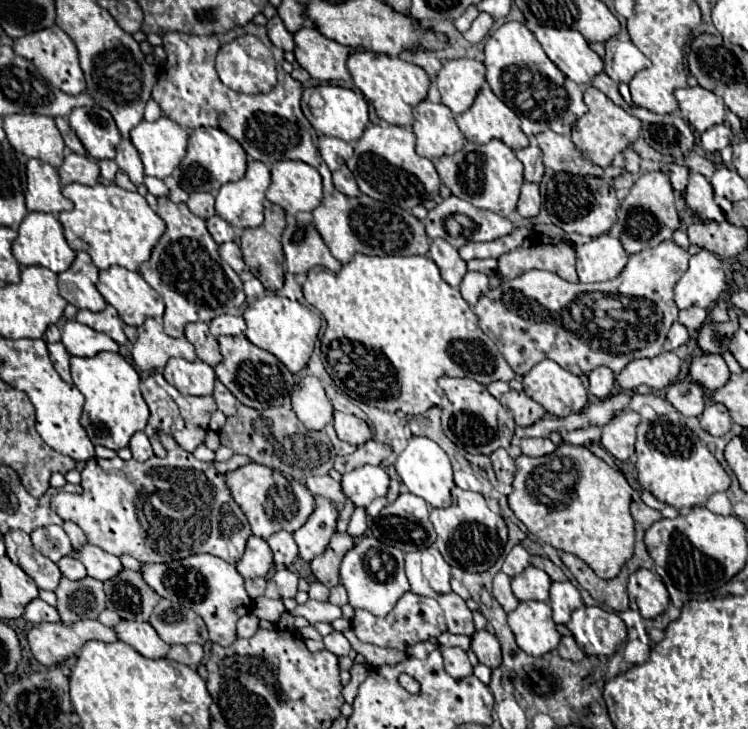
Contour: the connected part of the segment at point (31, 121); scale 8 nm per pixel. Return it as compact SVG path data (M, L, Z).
M10 114L4 118L4 132L14 150L28 158L40 158L58 168L64 158L64 140L54 118L40 114Z

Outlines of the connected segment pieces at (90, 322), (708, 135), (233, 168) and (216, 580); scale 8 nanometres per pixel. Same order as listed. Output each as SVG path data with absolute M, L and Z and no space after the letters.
M106 306L106 310L102 312L90 312L90 310L78 310L76 320L80 324L86 324L90 328L94 328L96 332L104 332L108 334L114 342L118 344L128 344L128 338L124 336L124 322L120 320L120 316L116 314L116 310L112 306Z
M716 124L712 128L708 128L702 136L700 136L700 144L704 146L706 152L720 152L722 148L726 148L728 144L732 144L732 130L726 124Z
M196 128L188 138L188 152L180 166L174 170L174 178L184 192L216 192L220 186L240 180L246 172L246 152L240 142L228 136L220 128Z
M194 554L170 564L142 562L142 576L158 596L194 610L206 622L212 642L220 646L234 644L236 622L250 610L252 600L244 590L244 578L232 564L212 554Z

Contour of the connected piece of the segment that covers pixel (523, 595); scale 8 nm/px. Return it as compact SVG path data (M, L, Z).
M528 566L522 574L512 578L512 592L518 600L542 600L548 602L548 588L550 588L550 576L536 568Z

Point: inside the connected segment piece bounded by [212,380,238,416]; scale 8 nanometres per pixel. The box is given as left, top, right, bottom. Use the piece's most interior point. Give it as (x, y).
(226, 402)

